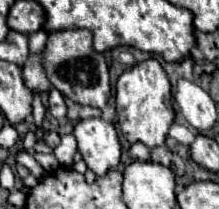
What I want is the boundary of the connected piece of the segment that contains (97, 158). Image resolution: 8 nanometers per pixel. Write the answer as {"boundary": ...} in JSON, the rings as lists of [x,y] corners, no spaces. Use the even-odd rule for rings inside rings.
{"boundary":[[[101,117],[83,119],[75,125],[73,135],[79,153],[95,175],[105,175],[109,169],[119,165],[121,145],[113,123],[103,121]]]}

